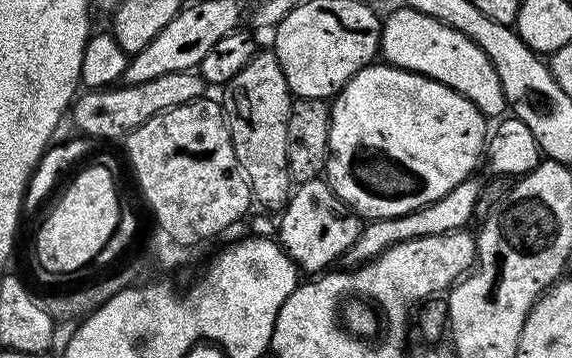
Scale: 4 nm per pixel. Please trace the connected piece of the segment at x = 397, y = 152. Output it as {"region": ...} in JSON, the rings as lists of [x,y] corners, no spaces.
{"region":[[[372,63],[366,65],[361,71],[357,71],[357,75],[353,75],[353,79],[349,79],[349,83],[345,83],[343,90],[335,94],[330,106],[331,122],[329,123],[329,151],[327,152],[325,180],[333,192],[349,208],[355,210],[360,218],[399,217],[413,212],[414,209],[425,208],[425,206],[441,199],[442,196],[449,194],[453,187],[457,187],[466,177],[474,174],[481,165],[481,158],[484,156],[489,136],[488,118],[468,97],[461,95],[455,89],[449,88],[448,85],[433,80],[432,77],[422,77],[419,73],[410,73],[408,69],[399,69],[395,65]]]}

